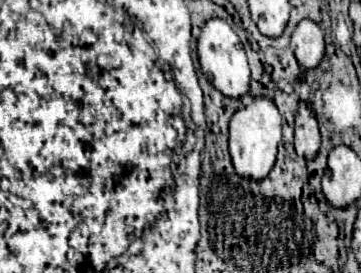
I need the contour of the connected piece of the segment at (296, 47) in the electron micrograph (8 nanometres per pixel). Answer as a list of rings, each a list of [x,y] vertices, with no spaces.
[[[311,19],[299,21],[299,25],[295,27],[295,31],[291,35],[291,47],[295,51],[297,61],[303,67],[307,67],[307,69],[317,67],[323,59],[323,53],[325,53],[321,27]]]

